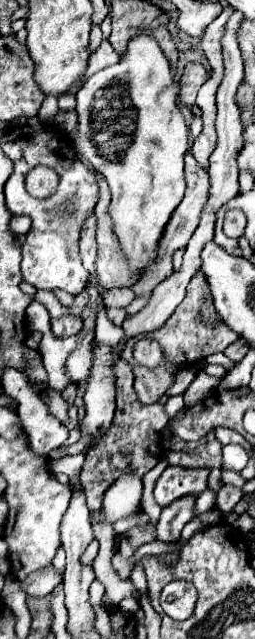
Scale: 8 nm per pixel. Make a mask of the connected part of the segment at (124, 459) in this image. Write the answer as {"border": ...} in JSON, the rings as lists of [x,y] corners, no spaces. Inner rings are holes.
{"border":[[[122,357],[116,359],[112,371],[116,377],[116,413],[114,413],[110,429],[104,435],[100,435],[96,439],[96,443],[90,447],[90,451],[86,453],[86,461],[84,461],[84,467],[80,473],[82,489],[84,489],[90,511],[100,509],[104,491],[122,473],[144,475],[160,461],[162,453],[152,451],[152,449],[154,449],[154,445],[158,445],[160,431],[168,425],[168,415],[164,411],[164,405],[154,403],[154,405],[142,407],[142,403],[138,403],[138,397],[134,395],[134,389],[132,389],[134,373],[132,373],[132,367],[128,365],[126,359],[122,359]]]}

